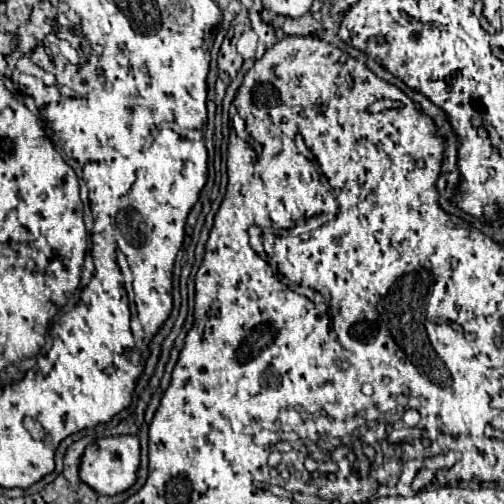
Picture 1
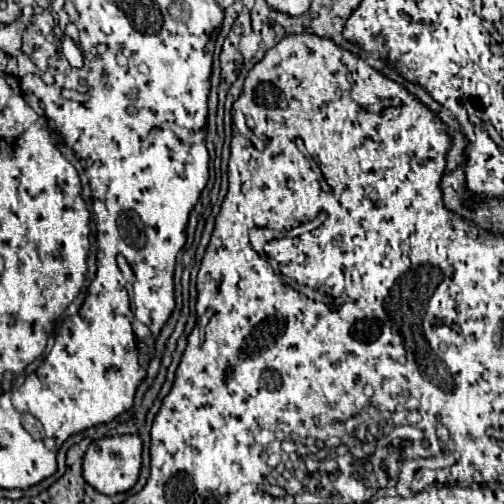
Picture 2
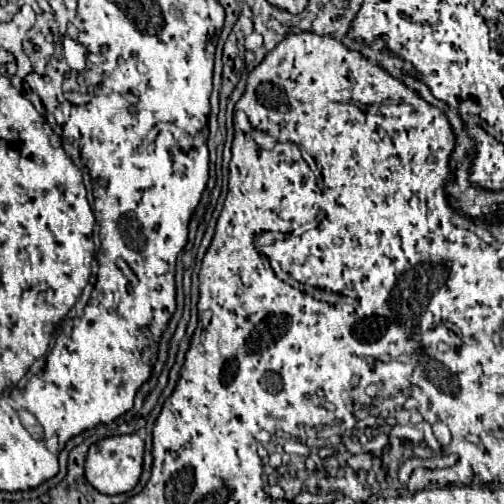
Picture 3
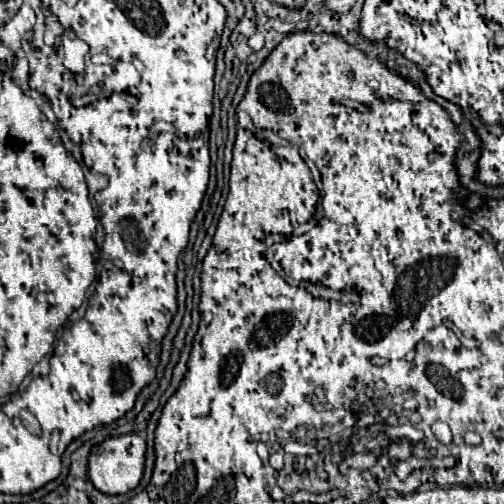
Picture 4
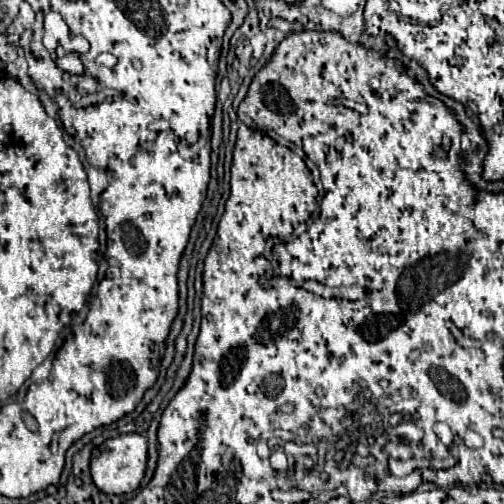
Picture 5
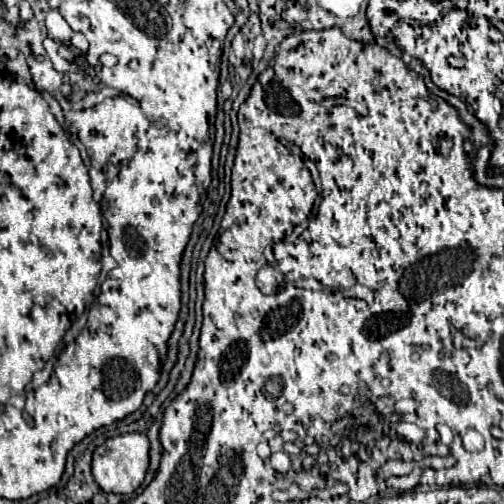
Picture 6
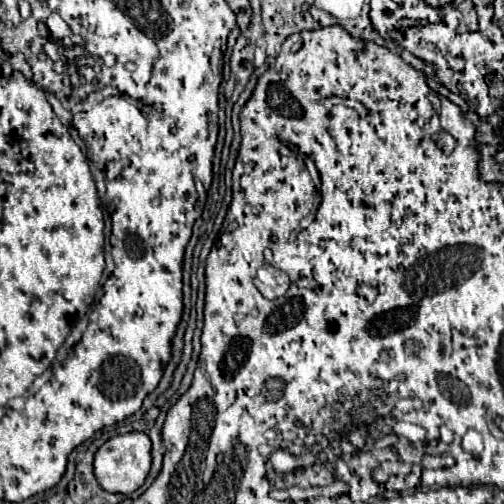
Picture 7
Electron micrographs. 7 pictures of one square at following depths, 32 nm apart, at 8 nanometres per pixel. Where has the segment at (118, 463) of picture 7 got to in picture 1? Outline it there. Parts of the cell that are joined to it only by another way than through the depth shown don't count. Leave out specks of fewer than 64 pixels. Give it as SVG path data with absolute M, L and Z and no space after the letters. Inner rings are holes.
M110 436L110 438L98 438L96 442L88 444L82 458L78 476L82 482L86 482L94 492L102 496L114 496L124 490L128 490L138 472L140 464L140 442L136 436Z

